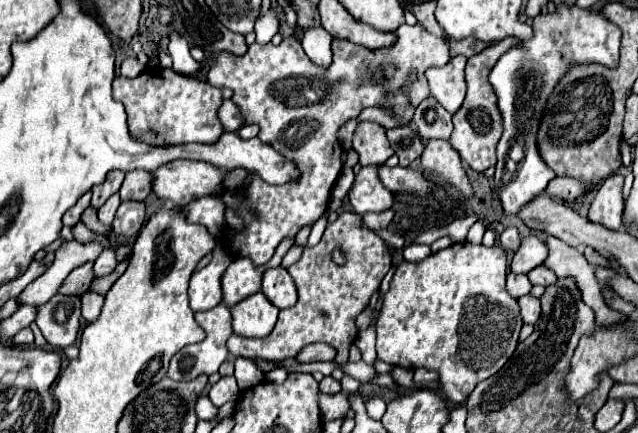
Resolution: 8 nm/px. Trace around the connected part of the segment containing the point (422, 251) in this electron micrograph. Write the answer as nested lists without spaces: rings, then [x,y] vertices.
[[[408,245],[404,249],[404,259],[406,261],[422,261],[424,257],[428,257],[432,251],[428,245]]]

